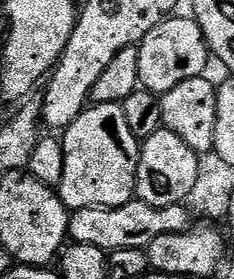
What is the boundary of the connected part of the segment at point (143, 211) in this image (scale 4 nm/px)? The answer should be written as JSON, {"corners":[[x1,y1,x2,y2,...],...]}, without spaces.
{"corners":[[133,200,118,208,82,208,75,211,68,220,68,238,72,242,94,244,94,248,102,248,106,252,118,248,145,249,158,236,177,234,189,229,188,214,183,205,170,208,154,208,150,204]]}

